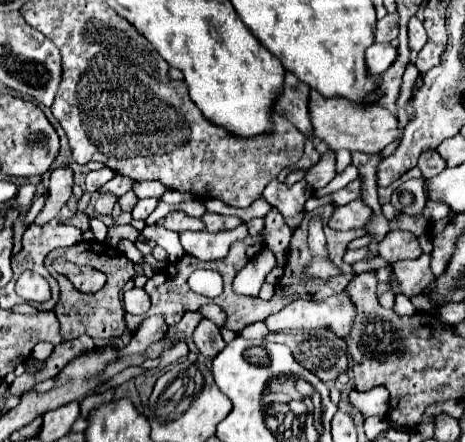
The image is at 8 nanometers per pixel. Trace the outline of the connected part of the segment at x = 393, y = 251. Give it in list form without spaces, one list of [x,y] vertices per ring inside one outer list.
[[[389,231],[379,241],[379,255],[389,261],[405,261],[405,259],[417,259],[423,253],[419,247],[419,239],[409,231]]]

